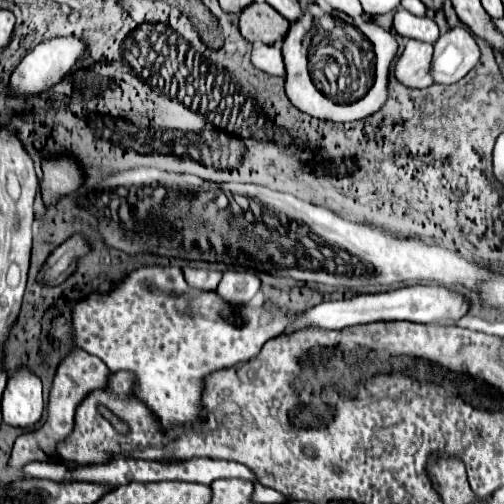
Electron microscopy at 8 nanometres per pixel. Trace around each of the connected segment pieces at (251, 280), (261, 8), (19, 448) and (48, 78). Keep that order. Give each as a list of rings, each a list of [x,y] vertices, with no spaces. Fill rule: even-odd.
[[[225,271],[217,291],[227,301],[249,303],[259,287],[261,287],[261,281],[253,271]]]
[[[253,3],[239,15],[239,29],[241,35],[255,43],[273,45],[277,41],[283,41],[283,35],[287,35],[289,23],[279,15],[271,5],[267,3]]]
[[[71,349],[61,359],[61,363],[57,365],[57,371],[55,371],[55,379],[53,379],[51,391],[49,391],[47,419],[45,419],[43,425],[33,427],[31,431],[27,431],[27,433],[23,433],[23,435],[19,435],[15,439],[13,453],[11,453],[11,465],[7,467],[7,483],[25,477],[21,473],[21,467],[25,463],[33,461],[33,459],[39,459],[39,461],[59,461],[59,455],[55,455],[55,443],[59,443],[65,435],[69,435],[73,431],[73,417],[75,417],[77,403],[87,393],[91,393],[91,391],[107,385],[109,373],[111,371],[107,369],[107,365],[99,357],[93,357],[87,351],[83,351],[83,349]]]
[[[63,35],[41,41],[29,55],[23,57],[23,61],[15,67],[11,79],[9,79],[9,95],[15,99],[25,99],[39,95],[43,91],[49,91],[57,83],[63,81],[63,77],[77,65],[77,61],[83,59],[83,55],[89,51],[87,43],[77,35]]]

